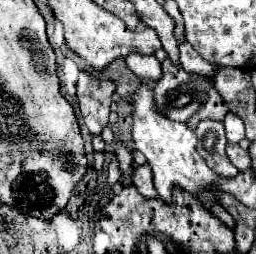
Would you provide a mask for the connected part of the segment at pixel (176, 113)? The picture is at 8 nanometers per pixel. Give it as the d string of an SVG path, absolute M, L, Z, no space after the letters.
M171 59L161 63L163 77L153 85L153 99L159 113L171 121L185 123L207 101L207 87L213 77L197 77L183 67L175 67Z

